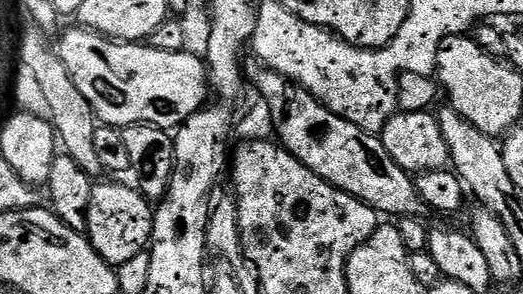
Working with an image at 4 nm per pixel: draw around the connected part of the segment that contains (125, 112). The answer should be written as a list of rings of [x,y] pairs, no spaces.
[[[65,29],[59,35],[61,38],[58,53],[66,64],[74,84],[78,84],[78,92],[86,96],[101,123],[117,128],[147,124],[160,126],[163,130],[172,132],[209,101],[210,75],[203,57],[195,58],[184,50],[162,52],[150,44],[118,42],[105,38],[103,34],[95,34],[92,30],[75,29],[68,31]]]

